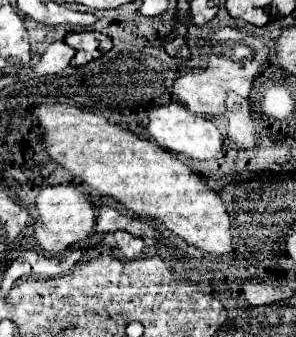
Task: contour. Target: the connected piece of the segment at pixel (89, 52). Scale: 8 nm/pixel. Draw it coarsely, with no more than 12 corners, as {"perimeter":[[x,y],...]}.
{"perimeter":[[96,31],[66,33],[64,43],[80,67],[112,49],[108,35]]}

